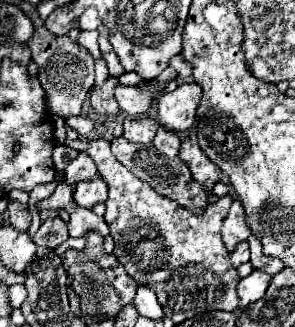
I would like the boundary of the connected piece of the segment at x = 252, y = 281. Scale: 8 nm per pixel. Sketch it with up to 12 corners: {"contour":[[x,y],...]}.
{"contour":[[254,270],[238,284],[240,310],[266,294],[272,276]]}

